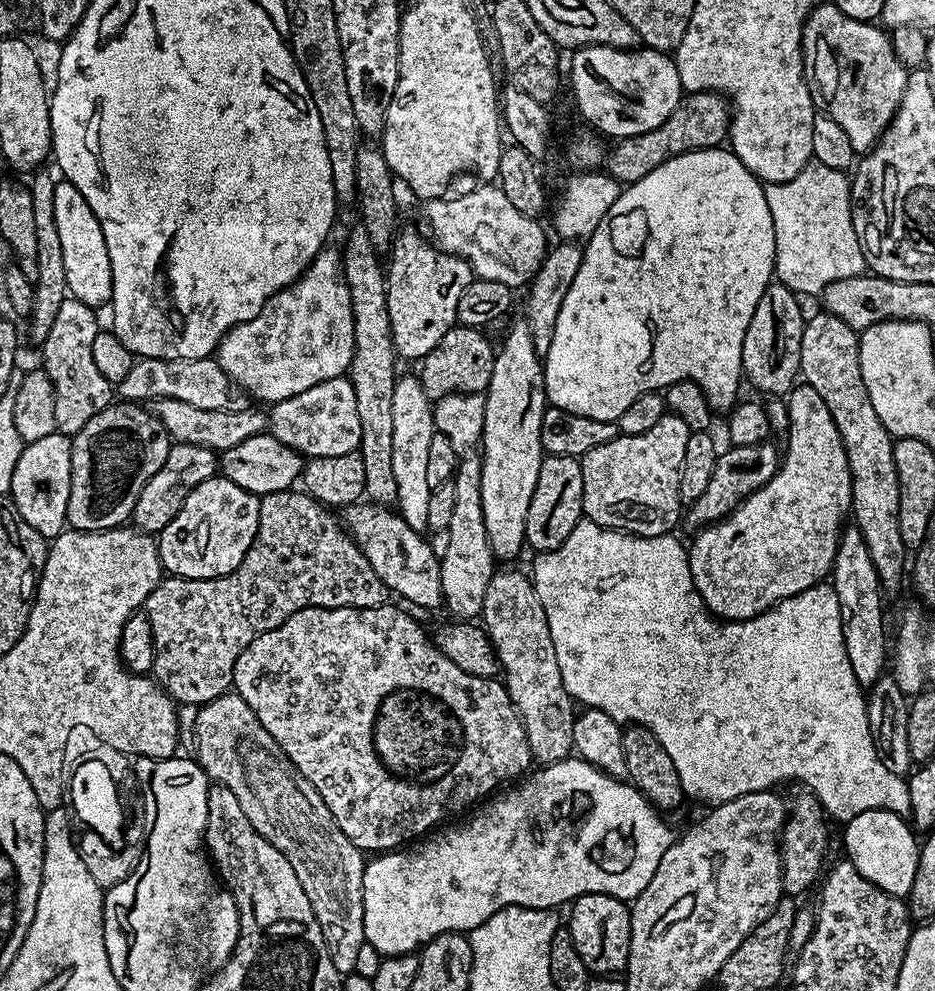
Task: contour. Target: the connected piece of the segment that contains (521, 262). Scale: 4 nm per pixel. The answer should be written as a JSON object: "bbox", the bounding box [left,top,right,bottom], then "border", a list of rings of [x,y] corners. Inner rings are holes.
{"bbox":[423,182,550,290],"border":[[[484,182],[479,186],[481,188],[464,192],[453,200],[423,201],[424,220],[432,231],[431,239],[441,252],[462,257],[481,280],[502,282],[513,290],[519,290],[523,284],[524,287],[531,285],[550,247],[541,221],[526,218],[495,183]]]}

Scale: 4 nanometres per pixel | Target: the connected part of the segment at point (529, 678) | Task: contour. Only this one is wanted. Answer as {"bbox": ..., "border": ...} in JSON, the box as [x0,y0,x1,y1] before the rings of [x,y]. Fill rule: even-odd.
{"bbox":[482,566,577,765],"border":[[[504,566],[493,571],[490,586],[486,586],[482,627],[496,648],[496,659],[502,669],[502,683],[508,689],[512,705],[520,716],[522,726],[526,730],[526,742],[532,751],[532,759],[537,765],[557,764],[559,760],[567,760],[573,755],[574,722],[577,713],[572,712],[574,701],[562,682],[562,670],[558,670],[558,654],[554,651],[554,638],[550,638],[550,622],[546,622],[546,610],[542,610],[542,602],[538,602],[536,587],[532,578],[517,572],[512,566]]]}

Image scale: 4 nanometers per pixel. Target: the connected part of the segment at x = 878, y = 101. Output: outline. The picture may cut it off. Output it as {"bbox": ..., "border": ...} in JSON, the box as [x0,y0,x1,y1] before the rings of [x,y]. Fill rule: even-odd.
{"bbox":[800,2,909,154],"border":[[[821,2],[806,18],[804,37],[800,43],[804,50],[804,79],[808,81],[813,104],[823,115],[834,118],[842,130],[846,130],[846,138],[856,154],[871,152],[886,131],[892,115],[898,110],[902,90],[908,81],[909,69],[904,67],[892,49],[889,33],[883,27],[876,26],[875,23],[842,14],[842,10],[831,2]]]}

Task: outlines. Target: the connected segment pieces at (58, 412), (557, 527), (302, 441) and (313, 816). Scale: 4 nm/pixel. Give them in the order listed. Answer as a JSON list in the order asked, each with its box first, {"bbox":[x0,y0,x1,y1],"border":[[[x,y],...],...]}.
[{"bbox":[42,296,114,437],"border":[[[71,296],[65,297],[58,315],[54,318],[54,325],[50,334],[46,334],[42,351],[44,361],[42,367],[50,382],[54,386],[56,401],[54,402],[54,422],[56,431],[63,436],[74,437],[94,414],[106,410],[114,400],[114,385],[106,378],[98,366],[94,366],[94,338],[100,331],[97,311],[78,302]]]},{"bbox":[524,455,583,554],"border":[[[545,455],[542,466],[538,470],[538,486],[534,486],[534,498],[530,498],[530,510],[526,510],[524,539],[527,547],[529,549],[532,547],[533,553],[539,554],[562,546],[562,542],[566,542],[566,538],[570,538],[570,530],[574,530],[576,523],[581,520],[583,510],[582,466],[579,459],[574,456]]]},{"bbox":[267,375,362,458],"border":[[[347,375],[330,378],[318,382],[318,386],[310,386],[310,390],[302,390],[302,394],[294,394],[282,402],[271,405],[268,412],[267,431],[278,442],[290,446],[290,450],[300,453],[305,458],[334,458],[338,454],[350,454],[360,447],[362,426],[358,423],[358,402],[354,399],[354,386]]]},{"bbox":[195,690,366,974],"border":[[[229,690],[224,695],[214,698],[199,709],[196,724],[195,759],[203,768],[209,781],[226,786],[238,798],[242,810],[246,810],[246,818],[258,830],[262,838],[266,838],[283,854],[286,862],[294,866],[294,874],[298,874],[298,882],[302,882],[302,890],[306,890],[306,898],[310,898],[310,906],[322,926],[322,934],[326,938],[326,946],[330,950],[330,962],[334,962],[334,970],[341,974],[355,973],[358,962],[358,950],[366,943],[364,938],[364,907],[362,906],[362,878],[366,856],[361,849],[355,848],[342,834],[342,830],[334,822],[326,802],[310,786],[310,782],[293,766],[288,755],[270,738],[266,726],[258,722],[254,710],[246,706],[242,697]]]}]

